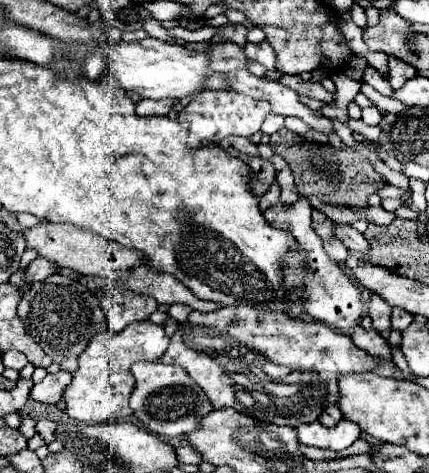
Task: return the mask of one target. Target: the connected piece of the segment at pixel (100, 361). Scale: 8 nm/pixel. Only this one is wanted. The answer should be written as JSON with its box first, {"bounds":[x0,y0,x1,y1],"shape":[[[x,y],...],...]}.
{"bounds":[65,321,169,423],"shape":[[[151,321],[131,323],[119,335],[111,335],[109,331],[95,335],[81,353],[79,369],[73,375],[71,385],[65,389],[67,415],[83,423],[127,421],[133,415],[129,407],[129,395],[135,387],[131,365],[137,361],[157,361],[167,345],[169,337],[165,335],[163,325],[153,325]]]}

